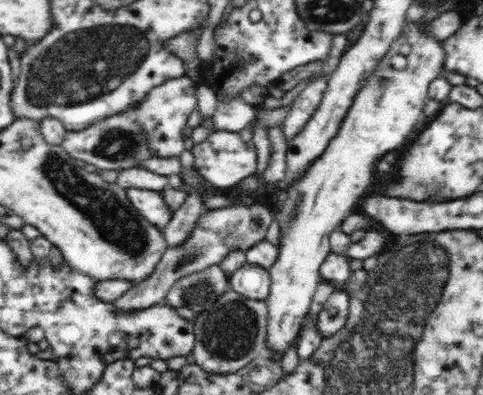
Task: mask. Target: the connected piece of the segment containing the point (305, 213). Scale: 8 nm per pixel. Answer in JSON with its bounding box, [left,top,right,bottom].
[265,22,446,354]

